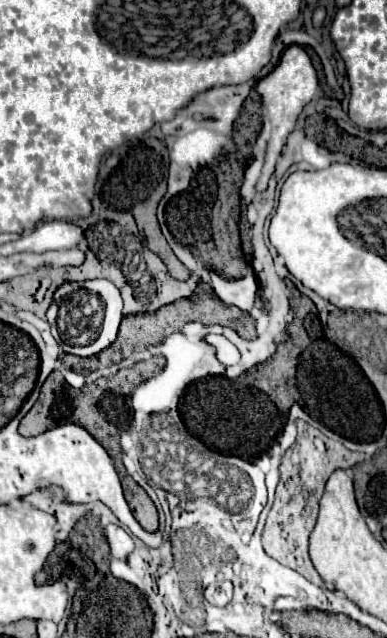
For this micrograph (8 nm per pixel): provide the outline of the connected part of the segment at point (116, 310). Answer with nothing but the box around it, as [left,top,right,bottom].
[48,279,123,357]

